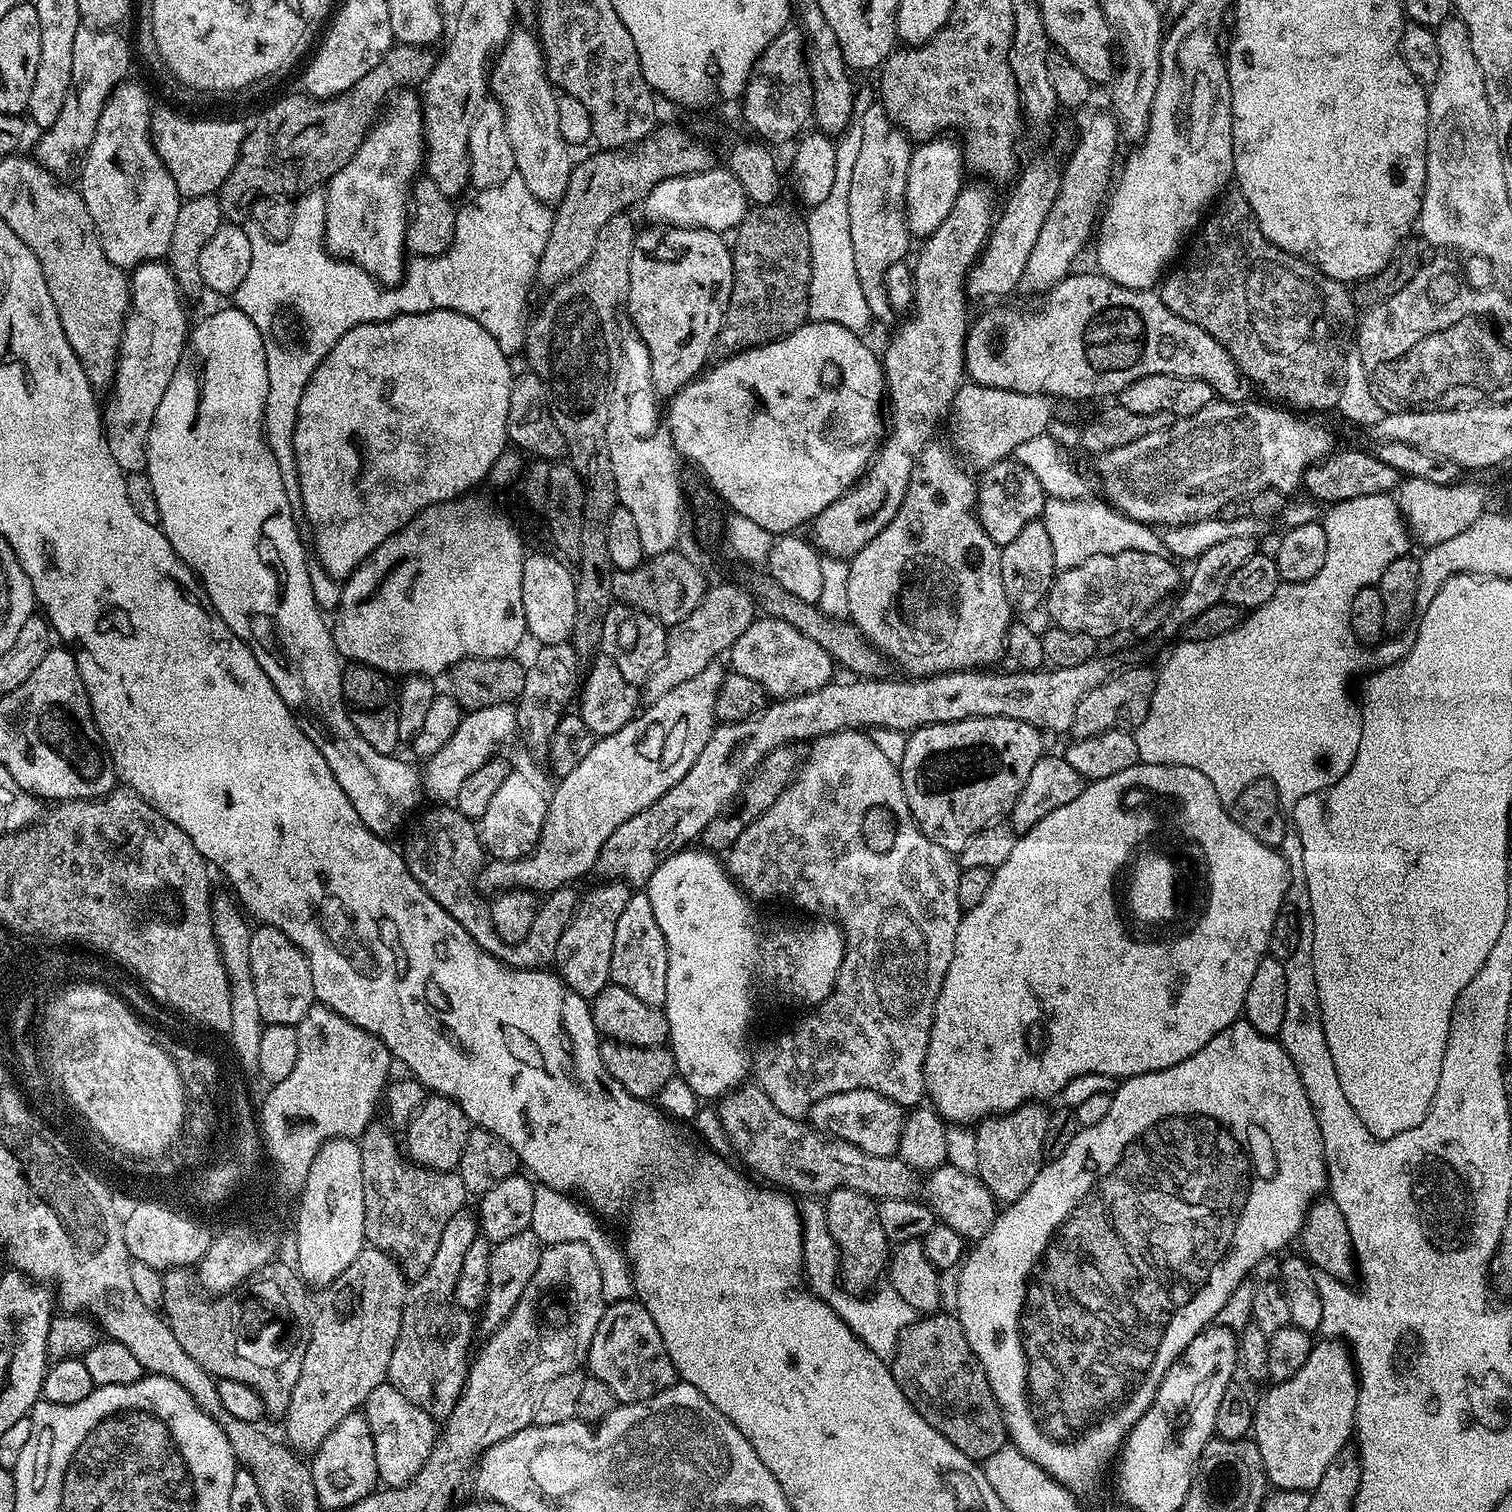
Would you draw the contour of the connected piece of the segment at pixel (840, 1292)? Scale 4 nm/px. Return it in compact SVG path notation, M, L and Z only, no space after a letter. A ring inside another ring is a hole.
M816 1198L805 1199L803 1203L799 1205L799 1210L804 1221L803 1275L806 1277L807 1287L813 1296L819 1296L833 1308L842 1318L842 1322L846 1322L849 1330L874 1354L882 1358L891 1357L896 1351L898 1334L918 1318L918 1313L912 1309L910 1302L902 1302L900 1295L890 1286L884 1286L884 1289L881 1287L871 1294L856 1295L845 1292L838 1283L840 1253L836 1251L836 1243L834 1238L830 1238L830 1230L826 1226L824 1204Z

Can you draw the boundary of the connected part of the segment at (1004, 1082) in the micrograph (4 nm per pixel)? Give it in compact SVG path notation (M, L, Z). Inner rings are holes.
M1141 762L1130 766L1130 770L1121 770L1119 774L1114 774L1111 778L1091 781L1091 783L1080 791L1078 798L1074 798L1074 802L1066 802L1066 806L1058 806L1058 810L1046 814L1046 818L1042 818L1042 822L1038 822L1029 832L1023 833L1017 839L1014 850L1010 850L1010 858L1006 858L1006 862L1002 862L1002 866L998 866L993 871L990 890L986 890L986 894L982 897L982 902L978 902L978 906L974 906L974 910L964 912L961 915L958 934L954 942L954 954L950 958L950 966L946 970L946 978L942 982L942 990L938 994L936 1005L934 1006L934 1018L932 1019L932 1029L930 1030L930 1038L928 1039L928 1049L926 1050L924 1090L931 1107L935 1108L939 1116L947 1121L949 1125L972 1126L985 1119L985 1117L995 1116L1001 1112L1013 1112L1015 1108L1019 1108L1022 1104L1029 1102L1048 1102L1051 1096L1054 1096L1054 1098L1059 1097L1066 1084L1078 1075L1104 1074L1117 1078L1141 1076L1147 1072L1166 1070L1170 1066L1174 1066L1194 1054L1198 1054L1198 1050L1202 1050L1202 1046L1206 1046L1206 1042L1210 1042L1210 1038L1222 1034L1222 1030L1226 1030L1226 1026L1230 1026L1236 1020L1241 1019L1244 1011L1244 1003L1246 1002L1246 990L1250 990L1250 982L1254 979L1254 970L1258 970L1258 962L1269 955L1268 943L1270 942L1270 934L1274 930L1274 918L1278 918L1280 909L1285 907L1286 900L1284 900L1284 895L1288 892L1288 864L1276 852L1279 851L1273 845L1258 842L1258 838L1254 838L1254 834L1247 832L1234 819L1231 811L1229 811L1225 804L1219 800L1214 786L1210 784L1210 780L1206 778L1205 774L1191 769L1190 766L1146 764ZM1131 788L1145 788L1146 791L1152 792L1145 792L1147 793L1146 799L1150 802L1150 806L1154 806L1156 810L1160 810L1164 814L1166 814L1166 806L1168 806L1168 816L1162 816L1168 824L1152 824L1135 807L1128 812L1124 812L1123 806L1120 805L1120 799L1123 798L1124 792L1130 791ZM1136 838L1156 840L1156 852L1142 852L1139 858L1134 858L1134 864L1126 866L1122 862L1124 860L1124 852L1128 852L1128 848L1132 848L1132 840L1136 840ZM1140 934L1142 934L1142 942L1148 942L1148 944L1152 944L1152 942L1154 944L1156 942L1158 944L1172 944L1172 948L1140 948L1140 944L1138 944L1138 936Z

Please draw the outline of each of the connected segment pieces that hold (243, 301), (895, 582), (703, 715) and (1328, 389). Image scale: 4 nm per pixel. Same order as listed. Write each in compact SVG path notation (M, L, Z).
M516 174L498 186L479 189L475 195L465 208L461 207L456 213L456 230L447 252L440 256L412 256L407 261L403 281L395 286L382 285L358 265L330 255L324 238L328 202L323 191L309 190L295 201L296 225L290 238L271 240L266 238L255 222L247 225L250 271L234 294L234 304L242 310L242 314L246 314L246 318L250 318L250 322L254 322L254 326L258 326L264 339L268 371L264 436L268 439L278 468L282 470L286 494L292 505L299 505L300 502L300 483L292 439L304 386L318 370L328 351L342 338L342 334L346 334L346 330L359 324L372 324L376 320L392 320L402 314L449 308L486 326L486 330L490 330L498 346L502 346L509 358L515 357L515 352L523 353L524 333L530 320L528 295L532 292L532 284L537 283L538 262L552 233L554 212L531 193L526 182Z
M929 443L925 448L921 450L918 454L918 463L913 467L912 477L910 478L910 482L908 483L908 489L906 490L906 496L904 501L902 502L902 506L898 511L894 514L894 518L890 518L890 522L887 526L879 534L877 534L874 538L870 538L870 542L866 542L866 546L862 546L862 550L858 550L858 554L856 556L851 557L850 563L848 565L848 585L846 586L846 591L848 597L850 597L850 602L848 603L848 610L850 613L851 623L855 624L857 628L860 629L860 633L863 634L864 637L872 644L874 647L883 654L889 661L891 659L894 663L897 664L898 667L901 668L901 673L907 674L912 678L923 678L925 676L940 676L944 672L963 672L965 670L984 670L989 666L995 665L992 664L995 662L999 656L1003 657L1006 652L1006 641L1008 639L1008 625L1013 623L1014 620L1014 609L1012 603L1006 598L1006 586L1002 586L1002 562L1000 561L1000 550L1001 545L993 542L992 539L988 537L986 534L986 530L982 530L982 526L980 525L979 520L976 518L976 513L974 511L976 506L976 486L977 481L972 480L972 476L968 472L964 472L964 468L959 464L958 461L955 460L954 457L951 456L950 453L947 452L946 449L943 448L940 444L932 444Z
M714 662L706 666L702 674L694 674L694 678L674 686L674 690L655 697L651 701L652 705L645 712L643 709L629 724L622 726L622 730L599 737L593 743L590 754L586 754L586 758L582 758L582 762L578 762L578 766L574 766L570 774L561 777L556 793L553 796L551 793L548 813L536 847L521 860L489 859L480 869L479 887L484 887L491 894L499 894L509 888L547 894L571 885L571 880L586 875L588 871L591 873L606 838L610 838L610 834L614 834L614 830L618 830L618 826L622 826L626 818L638 814L643 808L649 808L655 800L662 798L662 794L673 788L688 773L690 766L694 766L698 754L702 754L706 742L710 742L712 732L718 726L716 703L725 675L725 665L723 668L720 662Z
M1229 191L1227 195L1215 205L1215 208L1211 215L1203 221L1199 231L1195 233L1195 236L1197 235L1196 241L1193 242L1192 249L1188 252L1189 264L1184 264L1181 268L1173 267L1171 271L1163 277L1162 283L1158 288L1158 295L1161 302L1166 305L1174 315L1186 318L1190 322L1197 324L1202 330L1206 330L1210 333L1211 336L1230 353L1232 361L1240 367L1245 381L1253 380L1262 391L1269 392L1270 395L1277 396L1278 399L1285 400L1288 404L1294 404L1298 408L1335 409L1340 403L1340 395L1342 394L1342 386L1344 385L1344 359L1350 350L1350 337L1353 335L1354 321L1358 316L1358 309L1352 302L1351 291L1349 291L1346 285L1340 280L1335 280L1326 274L1322 274L1320 269L1313 266L1313 264L1306 263L1306 261L1300 259L1299 256L1290 254L1286 250L1282 250L1274 242L1270 242L1266 238L1266 234L1262 234L1262 230L1258 226L1256 216L1253 214L1251 206L1248 205L1246 198L1240 195L1239 191Z

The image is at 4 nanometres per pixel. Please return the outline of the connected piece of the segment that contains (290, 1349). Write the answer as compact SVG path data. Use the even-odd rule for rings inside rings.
M273 1262L262 1266L250 1278L246 1278L234 1290L223 1294L208 1295L191 1288L194 1280L183 1268L174 1268L163 1273L163 1311L170 1317L174 1338L178 1338L182 1350L190 1354L213 1376L250 1386L262 1398L264 1411L269 1417L283 1417L290 1406L290 1394L298 1386L298 1374L302 1374L302 1358L306 1358L306 1346L312 1337L310 1304L304 1301L305 1281L291 1263Z

